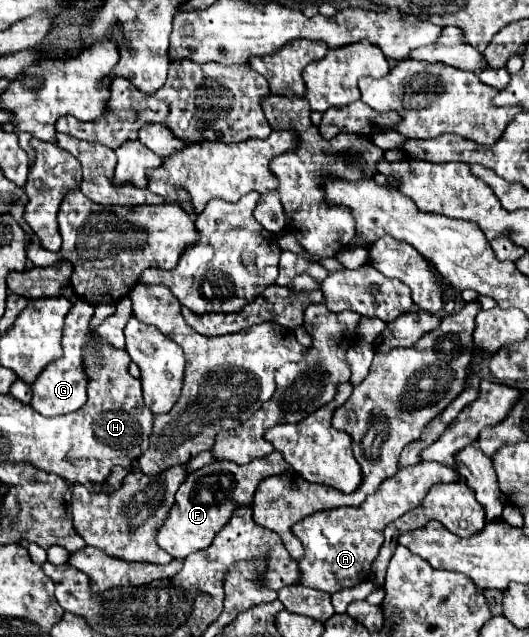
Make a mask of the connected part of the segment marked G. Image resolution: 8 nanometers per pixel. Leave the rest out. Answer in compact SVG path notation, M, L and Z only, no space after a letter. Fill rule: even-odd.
M78 299L72 307L72 311L66 317L64 323L64 337L62 337L62 349L64 355L58 361L52 361L38 377L36 383L32 383L32 401L30 405L45 417L52 415L64 415L80 409L86 403L86 387L88 387L88 375L84 373L84 347L90 339L90 321L92 321L94 305L84 303L84 299Z

